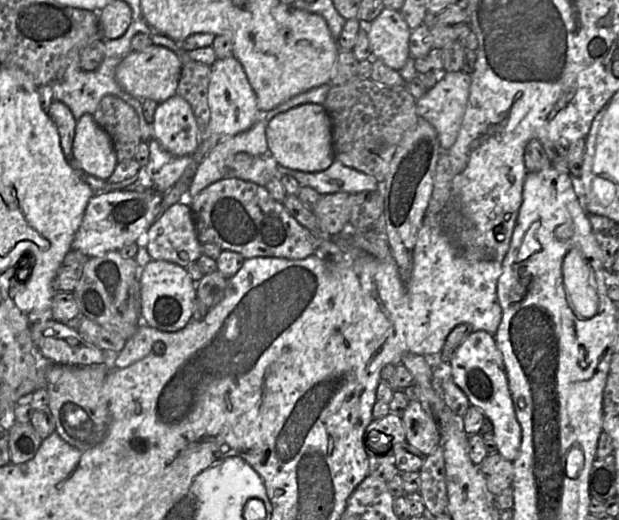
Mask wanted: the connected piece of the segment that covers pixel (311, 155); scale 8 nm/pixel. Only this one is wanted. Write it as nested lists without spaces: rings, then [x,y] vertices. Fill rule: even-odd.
[[[302,104],[273,117],[266,125],[268,154],[276,162],[294,170],[318,172],[326,170],[335,160],[332,143],[332,121],[320,104]]]

